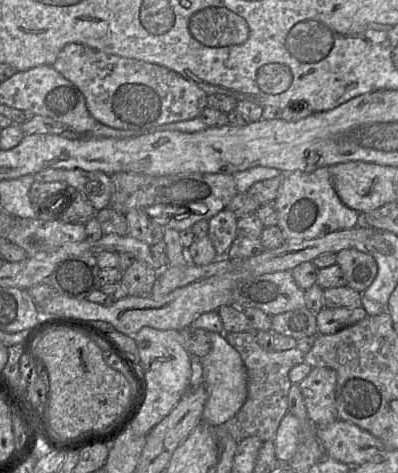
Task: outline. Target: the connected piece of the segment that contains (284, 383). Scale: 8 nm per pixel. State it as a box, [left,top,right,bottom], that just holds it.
[212,331,304,457]

